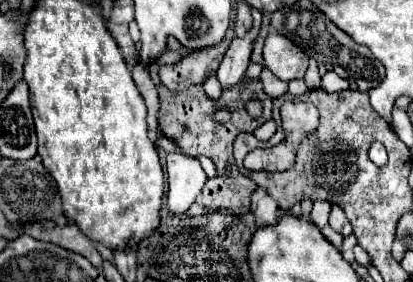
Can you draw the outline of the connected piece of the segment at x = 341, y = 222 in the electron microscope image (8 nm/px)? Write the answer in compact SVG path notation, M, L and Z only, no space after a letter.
M333 205L333 207L331 207L329 225L331 225L331 227L337 231L337 233L341 233L343 237L347 237L347 235L351 235L351 233L353 233L353 229L351 229L351 223L347 221L347 217L345 217L343 209L341 209L341 207L337 207L337 205Z

